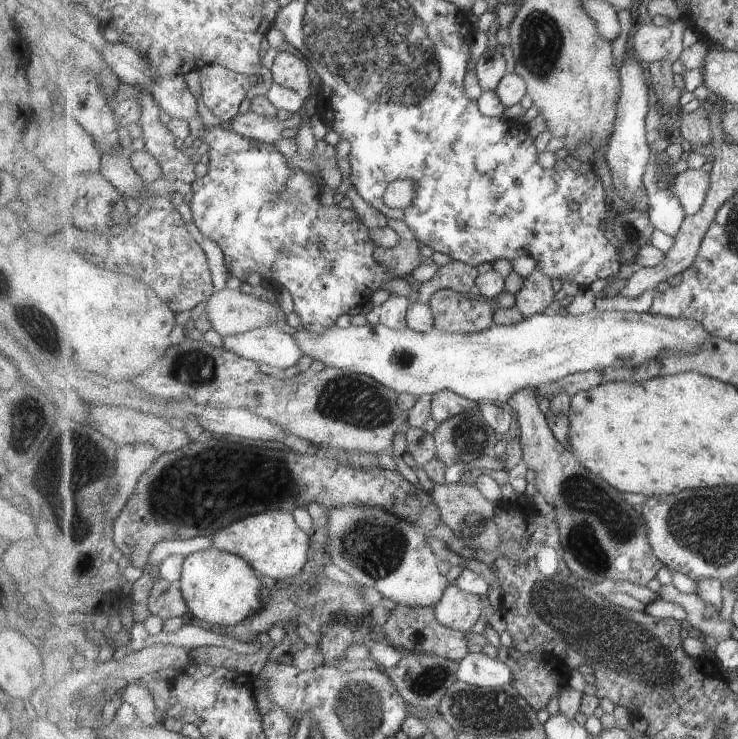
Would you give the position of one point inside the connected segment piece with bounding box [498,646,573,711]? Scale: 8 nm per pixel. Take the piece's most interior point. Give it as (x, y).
(539, 677)

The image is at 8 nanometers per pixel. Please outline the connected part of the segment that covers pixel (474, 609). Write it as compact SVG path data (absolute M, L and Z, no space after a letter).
M450 585L441 602L433 606L437 620L453 630L469 632L485 613L483 598Z

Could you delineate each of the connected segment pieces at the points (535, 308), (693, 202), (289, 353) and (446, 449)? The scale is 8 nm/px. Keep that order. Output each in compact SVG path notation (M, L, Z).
M537 268L523 280L523 286L516 293L516 302L525 319L535 314L545 313L555 302L555 290L551 282L553 280L543 270Z
M686 169L675 178L671 192L681 200L688 215L699 213L705 206L711 188L711 173L701 169Z
M273 327L225 336L222 343L229 352L253 360L257 364L268 364L283 370L295 366L303 356L301 346L290 333Z
M480 403L475 406L475 410L465 410L459 416L453 416L443 422L437 424L433 435L436 440L436 458L449 468L458 462L464 462L467 467L471 465L473 460L483 458L484 456L492 456L493 448L497 444L497 431L483 418L480 409Z

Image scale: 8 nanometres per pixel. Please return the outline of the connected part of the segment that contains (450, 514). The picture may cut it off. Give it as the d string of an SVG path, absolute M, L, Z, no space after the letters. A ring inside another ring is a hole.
M435 483L428 493L434 503L440 506L441 520L453 533L463 532L463 522L473 514L489 520L500 504L487 500L477 484Z

